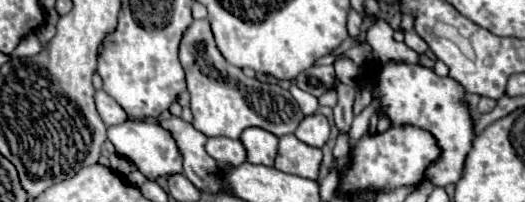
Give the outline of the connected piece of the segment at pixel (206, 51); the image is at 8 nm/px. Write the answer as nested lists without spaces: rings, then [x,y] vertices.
[[[195,20],[181,38],[179,62],[187,76],[187,90],[191,94],[193,126],[205,136],[239,138],[249,126],[259,126],[275,136],[293,134],[303,120],[303,112],[289,94],[277,84],[263,84],[257,78],[247,78],[241,68],[229,64],[215,46],[213,32],[207,20]]]

